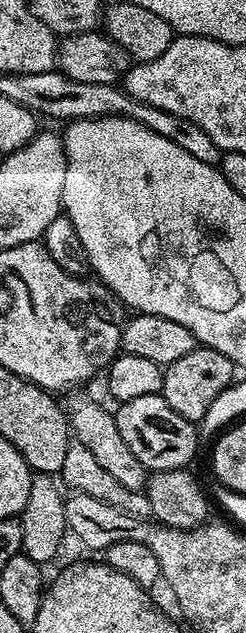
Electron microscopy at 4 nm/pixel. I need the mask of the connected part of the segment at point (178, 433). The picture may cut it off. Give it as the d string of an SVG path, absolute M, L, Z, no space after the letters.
M162 393L149 397L133 397L133 401L118 404L113 414L117 429L121 429L121 437L125 437L125 445L129 445L129 449L133 449L138 459L143 460L155 471L182 471L192 466L190 463L194 461L195 454L199 451L199 443L201 443L200 432L196 424L181 417L181 413L173 413L173 409L169 409L169 401L165 401Z

